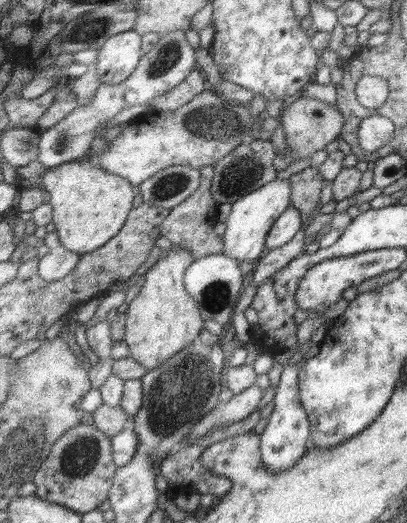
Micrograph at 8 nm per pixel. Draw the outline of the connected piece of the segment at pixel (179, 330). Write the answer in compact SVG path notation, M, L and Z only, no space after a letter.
M170 247L169 251L162 251L160 257L143 275L145 280L138 291L138 294L130 301L125 313L125 332L123 341L128 346L128 356L138 365L142 365L146 370L158 367L163 361L167 361L168 357L178 353L182 347L186 347L188 343L192 343L198 338L198 333L202 327L202 318L198 311L196 301L186 293L184 289L184 270L192 263L194 257L190 255L190 251L182 249L182 247Z

